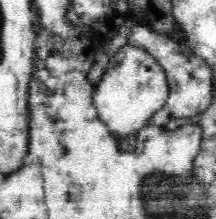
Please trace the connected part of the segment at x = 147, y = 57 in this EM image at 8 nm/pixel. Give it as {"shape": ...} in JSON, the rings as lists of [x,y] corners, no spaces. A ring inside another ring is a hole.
{"shape":[[[126,42],[111,56],[101,80],[95,86],[94,106],[112,132],[126,137],[149,124],[149,120],[165,107],[170,98],[170,85],[165,67],[141,44]]]}

